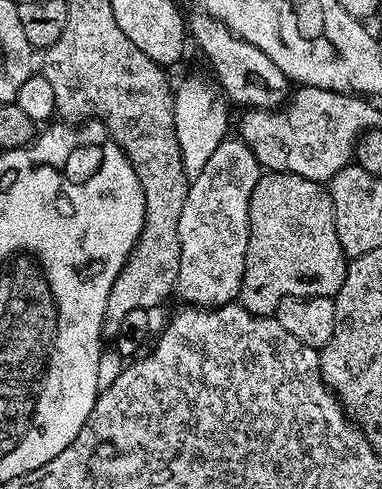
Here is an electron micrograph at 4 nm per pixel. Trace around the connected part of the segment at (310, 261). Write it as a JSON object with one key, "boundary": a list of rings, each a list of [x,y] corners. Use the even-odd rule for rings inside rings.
{"boundary":[[[294,173],[261,174],[254,193],[250,193],[250,237],[240,286],[240,306],[255,315],[272,317],[278,301],[287,295],[334,297],[346,277],[348,264],[338,241],[327,186]]]}

